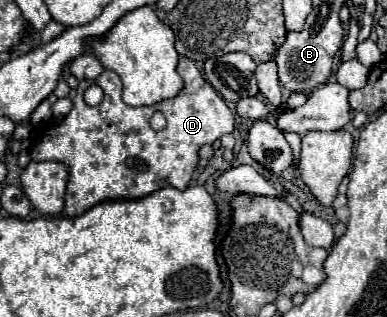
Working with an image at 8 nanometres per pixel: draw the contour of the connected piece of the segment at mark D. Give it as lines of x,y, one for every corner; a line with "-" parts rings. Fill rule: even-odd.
185,58
179,60
177,72
183,78
183,90
169,100
153,106
133,108
121,100
121,80
113,70
105,70
93,84
99,84
105,98
99,106
87,106
83,92
91,80
79,82
77,96
71,112
61,124
51,124
39,132
37,144
31,150
31,160
57,160
69,166
65,214
79,216
103,200
141,198
163,186
185,190
199,162
199,148
213,144
223,134
233,132
235,114
227,108
225,100
201,76
197,66
-
161,110
167,126
155,132
149,126
153,112

